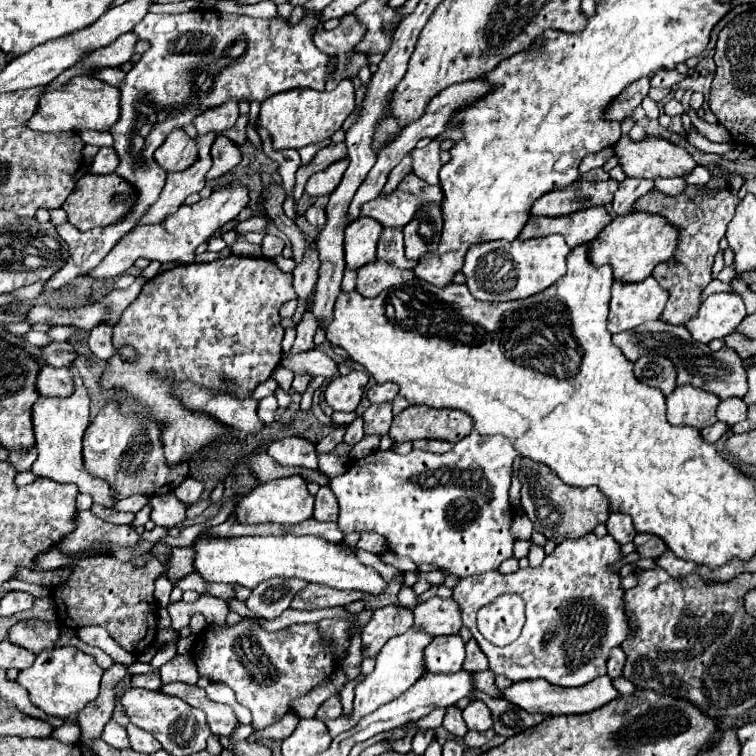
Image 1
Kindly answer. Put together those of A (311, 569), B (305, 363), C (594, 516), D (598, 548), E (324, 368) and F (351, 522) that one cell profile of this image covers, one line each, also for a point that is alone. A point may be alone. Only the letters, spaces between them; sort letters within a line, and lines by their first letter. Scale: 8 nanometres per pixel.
A
B E
C
D
F

